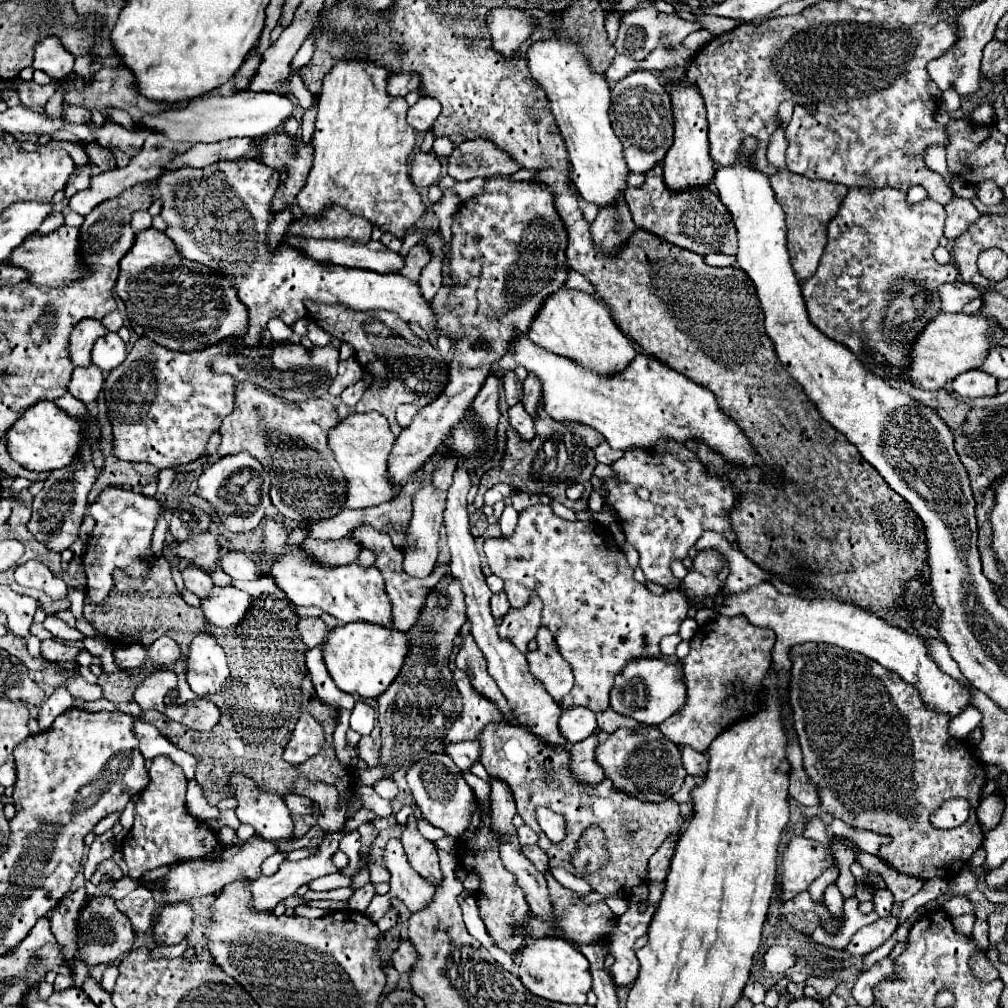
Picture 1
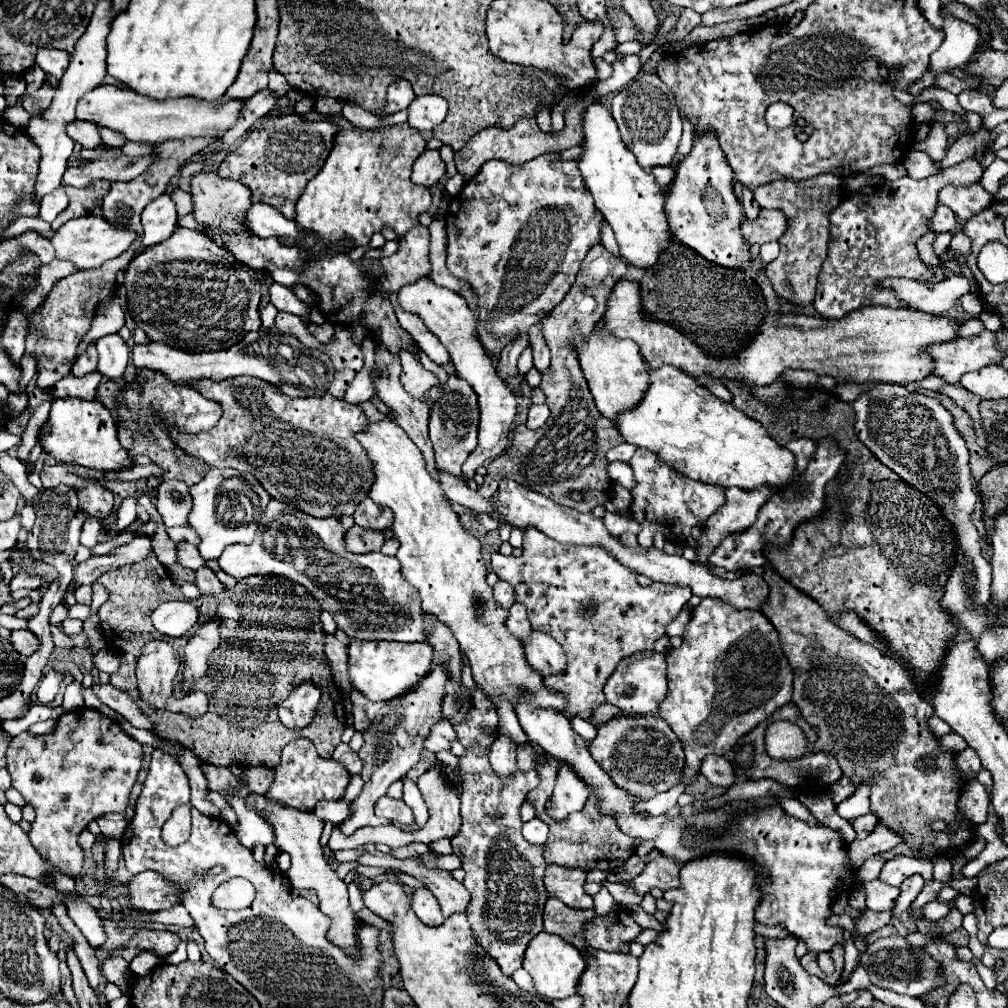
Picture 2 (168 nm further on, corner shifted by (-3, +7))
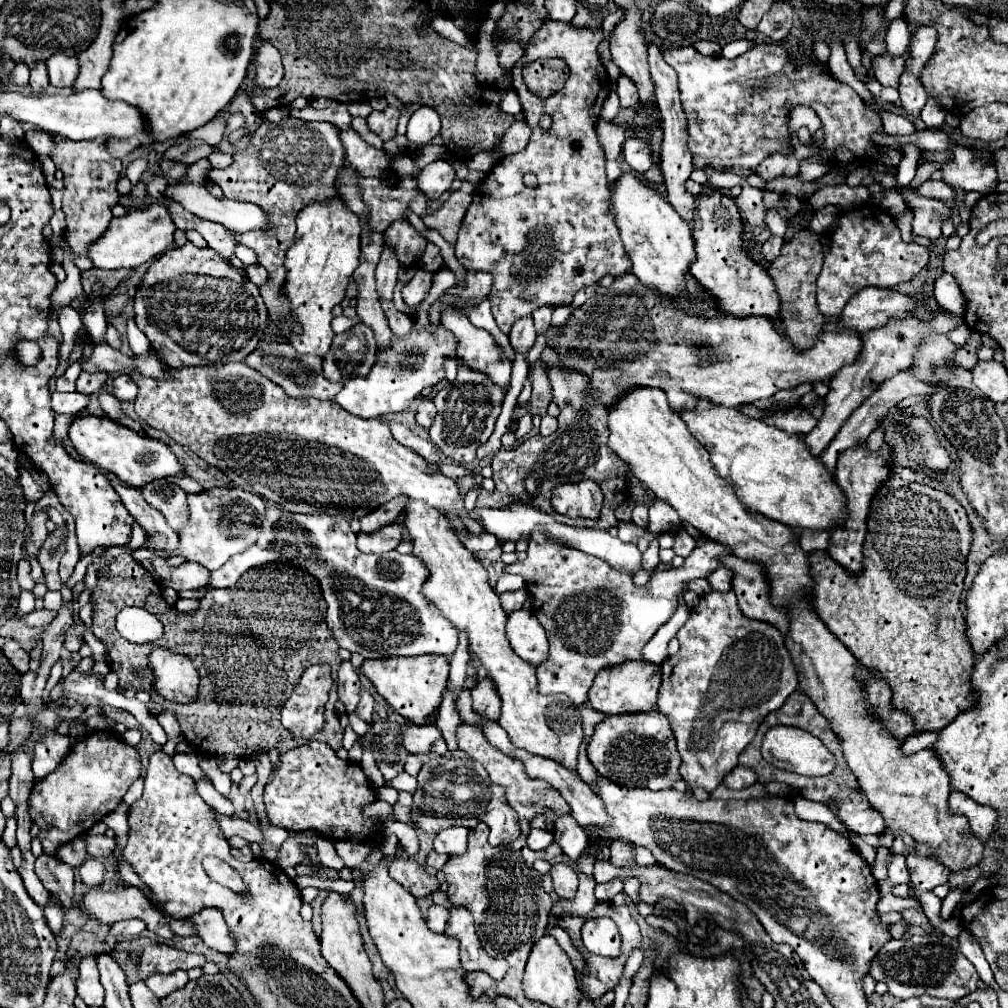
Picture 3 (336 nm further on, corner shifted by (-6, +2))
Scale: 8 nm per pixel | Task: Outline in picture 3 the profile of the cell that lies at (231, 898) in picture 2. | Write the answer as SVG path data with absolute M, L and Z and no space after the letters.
M201 909L199 913L187 917L187 921L193 923L197 937L205 945L209 945L211 949L217 949L221 953L233 953L235 941L233 941L233 937L229 937L227 923L219 909Z

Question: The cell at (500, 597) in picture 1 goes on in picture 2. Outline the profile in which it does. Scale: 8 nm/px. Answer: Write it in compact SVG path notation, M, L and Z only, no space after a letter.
M498 580L492 588L494 588L494 598L496 598L496 602L498 602L502 608L512 608L512 604L516 602L514 588L510 588L510 584L508 584L508 582L502 582L502 580Z

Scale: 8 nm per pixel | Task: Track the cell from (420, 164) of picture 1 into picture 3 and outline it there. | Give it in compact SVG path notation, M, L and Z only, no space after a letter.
M437 159L423 167L417 175L419 189L429 197L429 199L439 199L443 191L451 189L451 181L455 179L453 167L445 159Z

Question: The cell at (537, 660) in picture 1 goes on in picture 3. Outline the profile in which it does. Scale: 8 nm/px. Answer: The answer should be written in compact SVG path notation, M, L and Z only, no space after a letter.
M519 609L509 615L507 637L513 645L513 651L527 663L539 667L543 661L547 661L549 641L545 637L545 629L531 611Z

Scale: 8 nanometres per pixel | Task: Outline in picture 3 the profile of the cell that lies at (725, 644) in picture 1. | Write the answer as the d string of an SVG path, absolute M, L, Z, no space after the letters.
M713 591L703 595L699 605L691 609L687 623L679 629L677 639L681 643L679 653L661 663L663 681L657 709L669 719L671 731L677 739L677 749L683 759L679 767L681 777L689 789L701 787L711 793L721 785L725 773L737 767L739 753L753 741L761 721L785 703L785 699L797 689L799 679L783 635L773 625L745 617L733 591Z

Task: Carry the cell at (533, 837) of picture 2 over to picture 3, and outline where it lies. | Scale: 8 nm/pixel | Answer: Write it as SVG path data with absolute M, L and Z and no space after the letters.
M531 829L527 835L527 845L531 849L545 849L553 843L553 833L545 829Z

